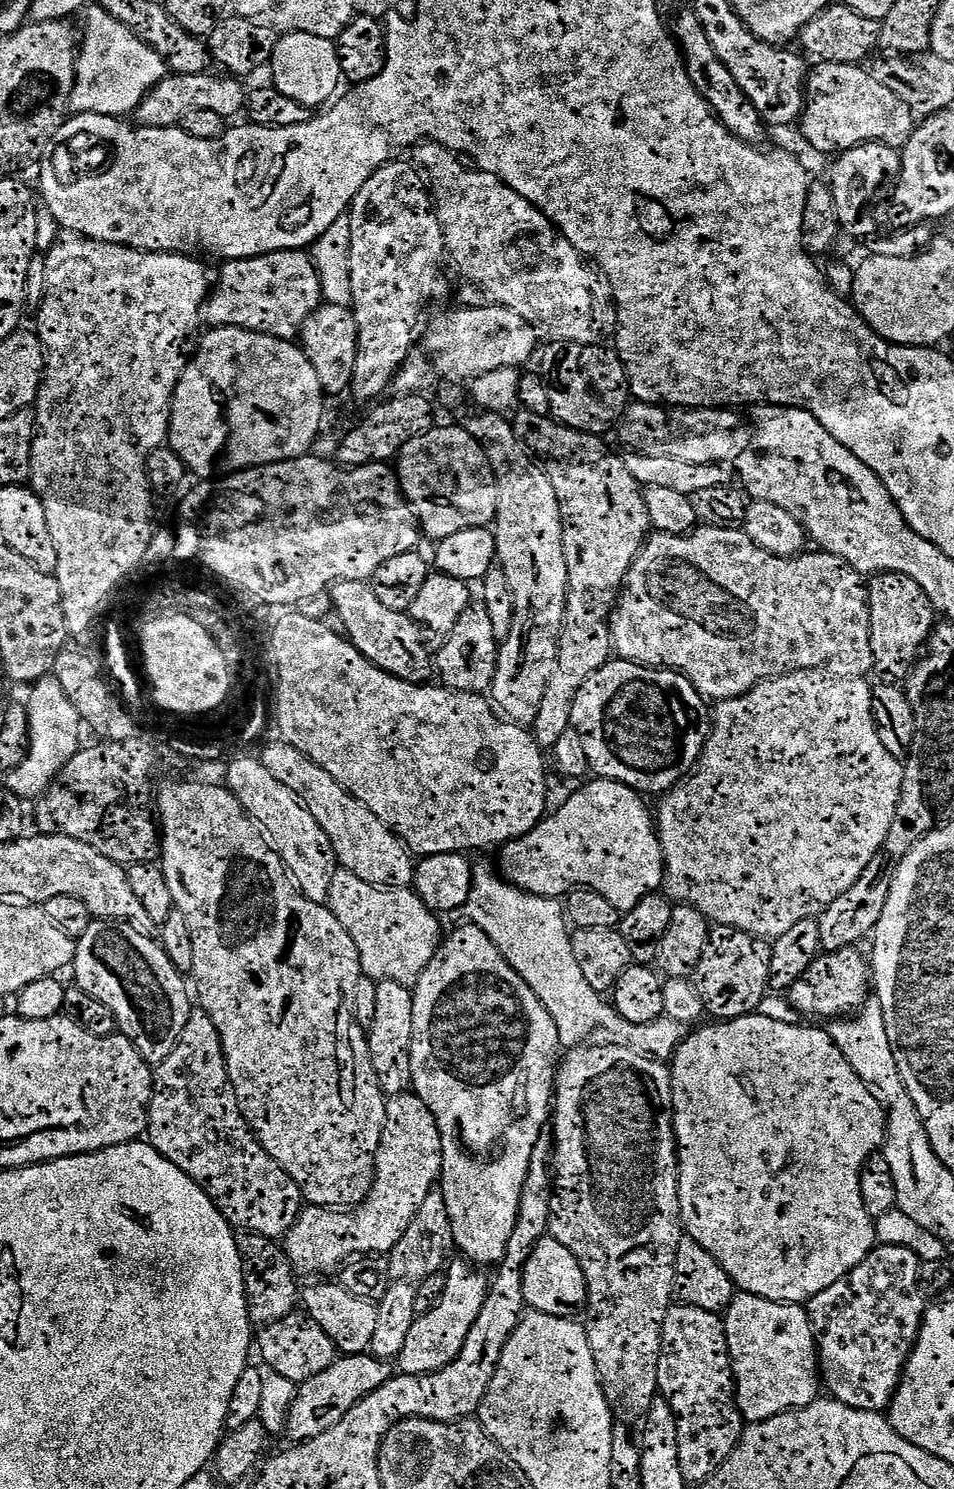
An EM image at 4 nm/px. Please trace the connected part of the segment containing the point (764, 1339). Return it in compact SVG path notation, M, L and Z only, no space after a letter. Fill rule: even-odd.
M737 1291L722 1319L727 1351L732 1359L732 1376L736 1379L736 1405L748 1424L781 1416L784 1412L797 1412L799 1408L810 1406L815 1400L821 1399L820 1354L816 1351L816 1335L807 1307L770 1302L749 1292Z

